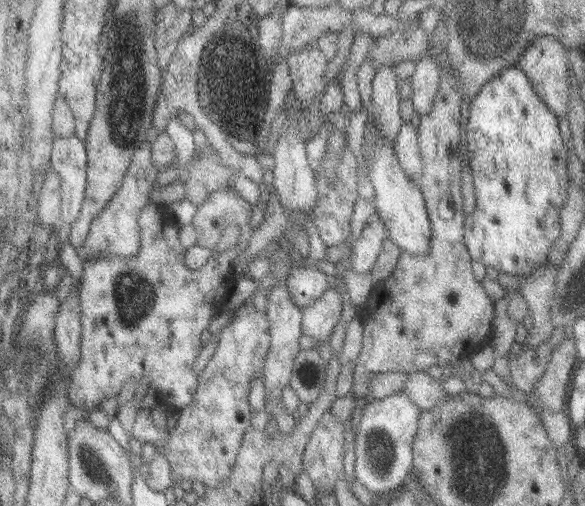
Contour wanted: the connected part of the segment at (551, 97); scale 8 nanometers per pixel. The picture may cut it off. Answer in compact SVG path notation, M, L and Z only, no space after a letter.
M541 35L521 54L515 66L525 73L525 77L531 83L531 90L535 91L539 100L549 108L549 112L552 112L557 118L565 116L567 104L569 104L569 63L564 46L555 38Z

